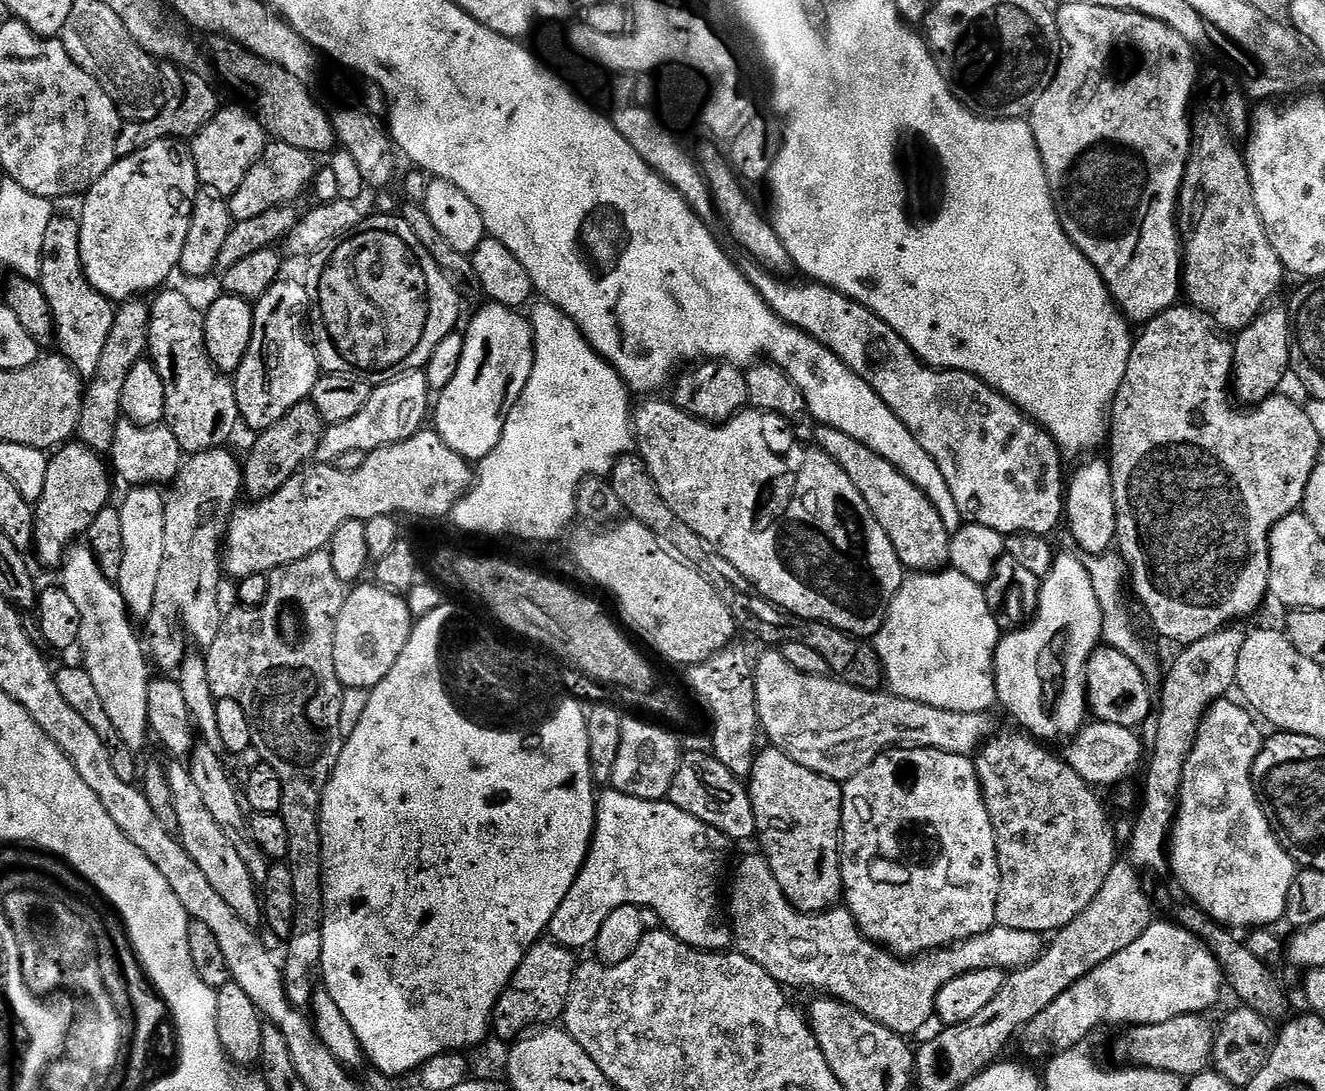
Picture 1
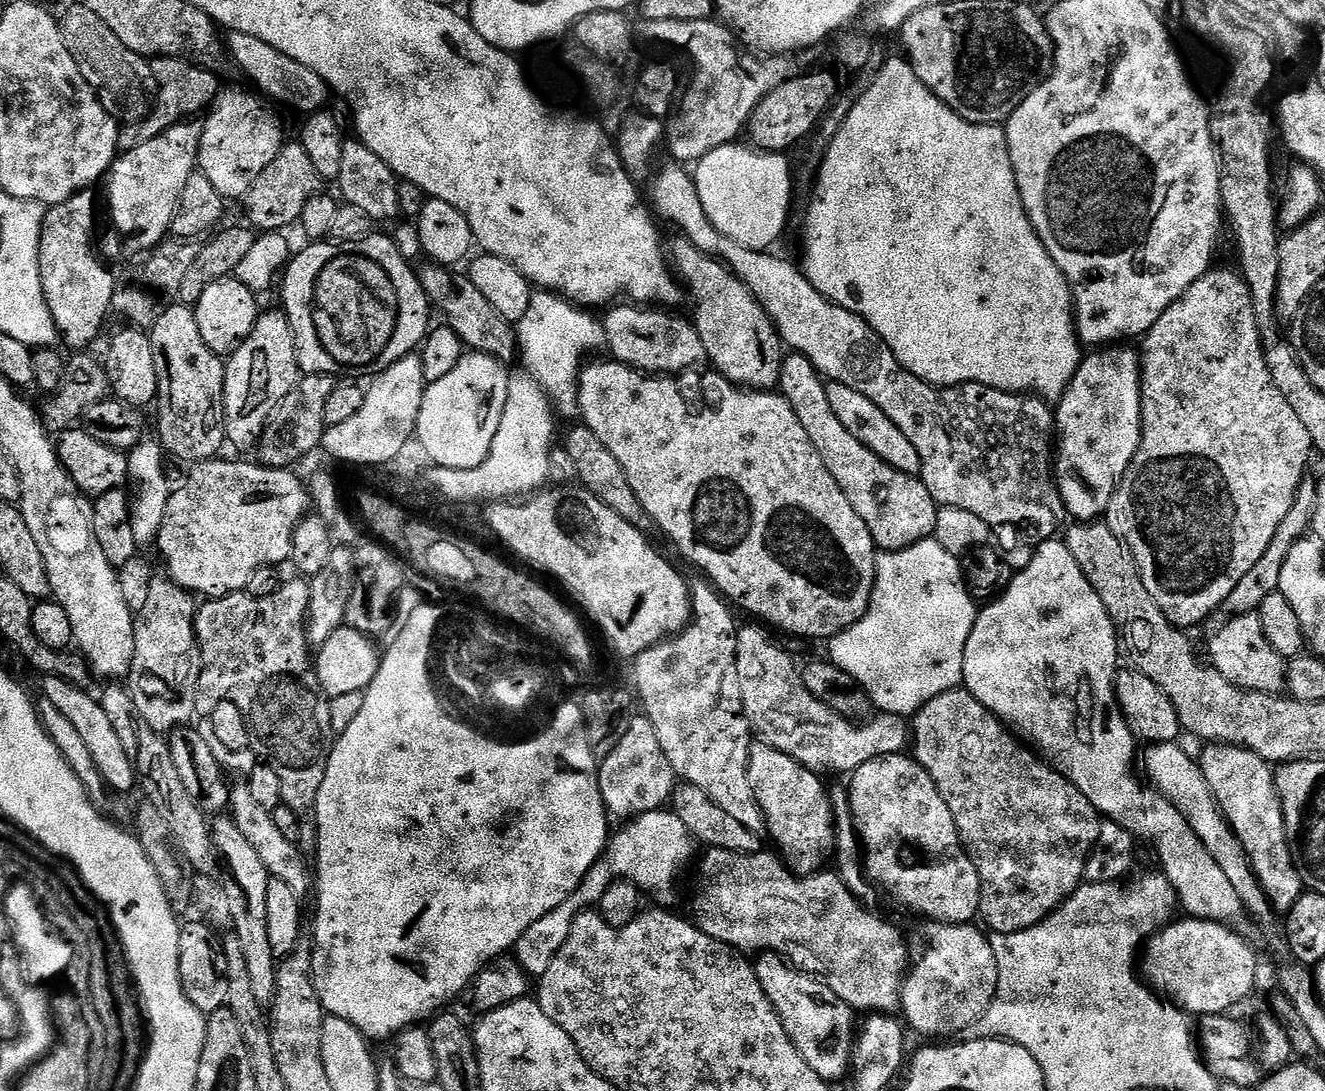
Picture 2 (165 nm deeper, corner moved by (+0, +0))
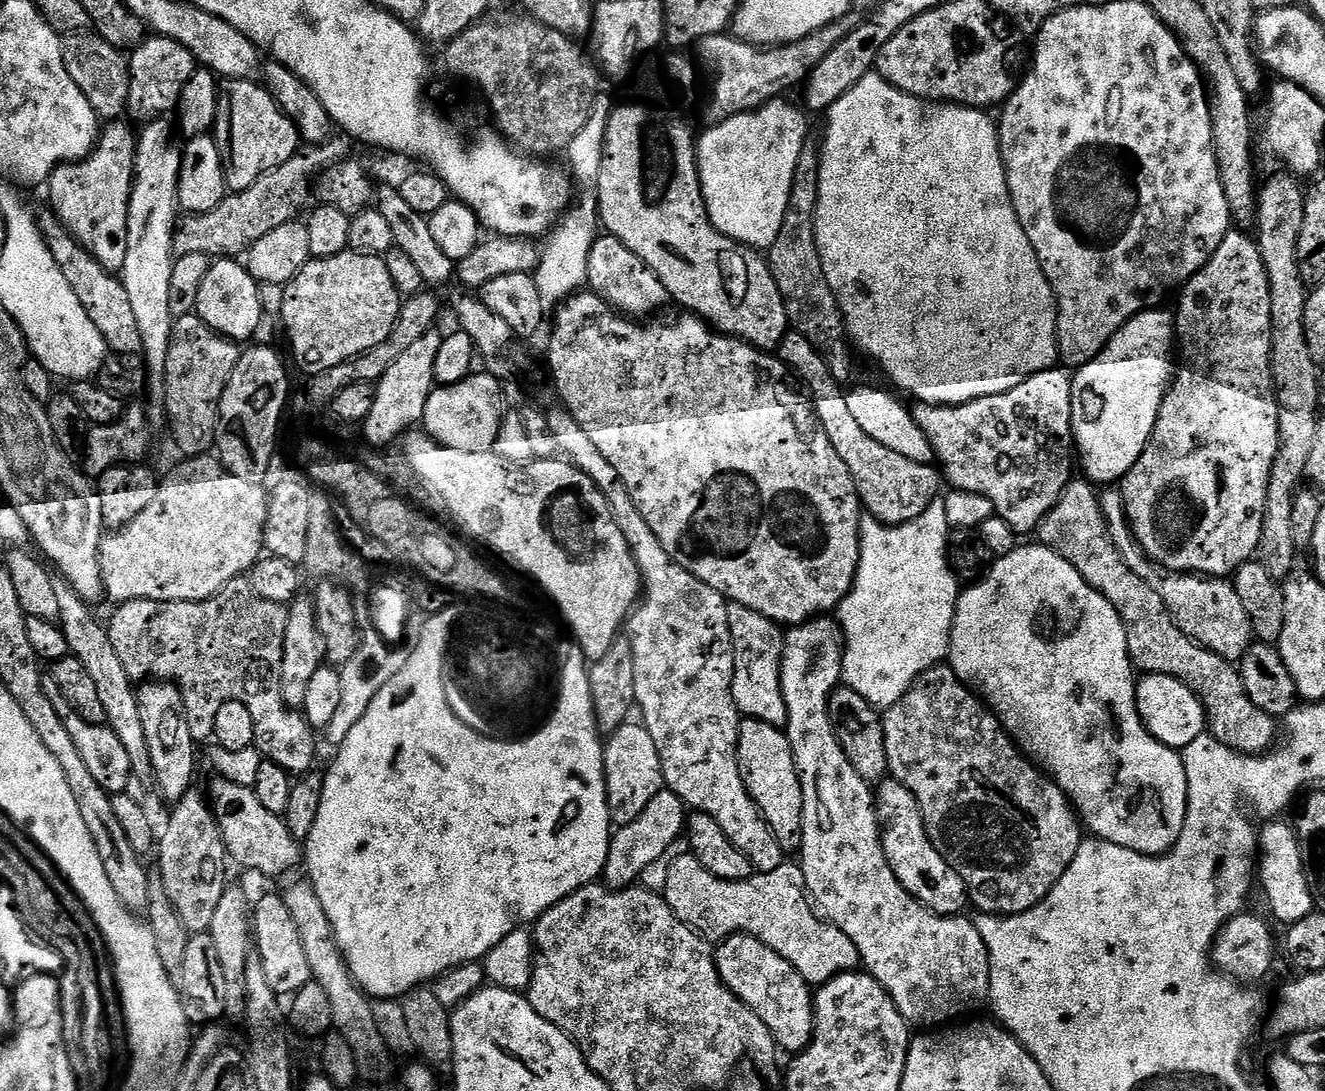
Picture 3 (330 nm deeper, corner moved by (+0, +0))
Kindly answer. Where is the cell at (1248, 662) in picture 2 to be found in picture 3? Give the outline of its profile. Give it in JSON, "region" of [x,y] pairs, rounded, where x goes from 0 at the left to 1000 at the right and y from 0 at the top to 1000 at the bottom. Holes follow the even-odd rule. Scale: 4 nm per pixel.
{"region":[[[833,449],[829,452],[830,467],[836,479],[836,489],[850,519],[859,526],[859,530],[867,533],[874,548],[880,555],[883,566],[902,590],[919,599],[923,605],[935,607],[939,598],[946,589],[943,563],[940,563],[940,555],[931,541],[931,537],[924,530],[912,530],[902,526],[874,526],[872,517],[867,513],[862,500],[856,493],[854,484],[851,481],[851,473],[848,469],[848,457],[845,450]],[[875,527],[875,528],[872,528]],[[872,528],[872,529],[872,529]]]}

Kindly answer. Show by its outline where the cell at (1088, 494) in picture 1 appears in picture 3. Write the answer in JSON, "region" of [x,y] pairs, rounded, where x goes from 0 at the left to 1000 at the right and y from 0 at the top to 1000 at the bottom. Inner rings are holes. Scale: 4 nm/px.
{"region":[[[870,280],[864,285],[860,286],[856,291],[853,291],[844,302],[844,306],[841,306],[841,310],[838,310],[838,313],[831,321],[828,326],[821,334],[817,335],[816,337],[811,338],[809,345],[809,402],[811,404],[811,413],[814,415],[814,429],[815,429],[819,437],[825,445],[827,445],[839,445],[848,439],[853,430],[856,427],[856,423],[859,423],[859,420],[862,416],[862,412],[865,412],[868,398],[872,390],[874,383],[874,376],[878,368],[878,361],[883,355],[883,349],[886,345],[886,330],[885,334],[885,315],[886,319],[886,309],[888,306],[888,298],[886,290],[884,285],[878,286],[878,281]]]}

